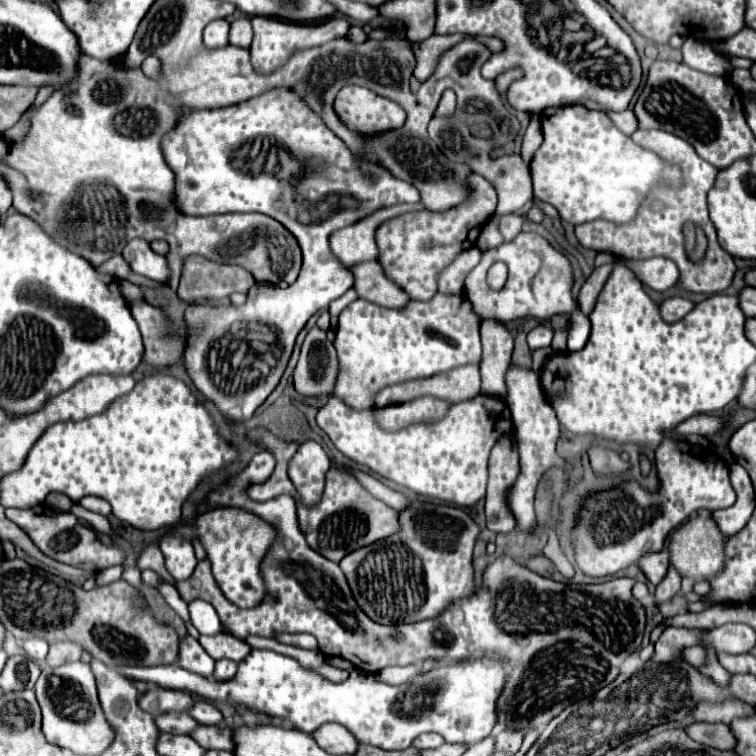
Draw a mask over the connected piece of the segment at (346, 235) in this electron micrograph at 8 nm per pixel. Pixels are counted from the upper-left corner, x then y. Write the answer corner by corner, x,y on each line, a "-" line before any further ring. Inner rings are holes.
394,204
388,208
380,208
374,214
370,214
364,220
358,220
352,226
346,226
342,230
332,232
332,242
336,244
336,258
342,260
342,264
352,266
364,260
378,260
378,248
374,242
376,228
394,216
420,210
418,204

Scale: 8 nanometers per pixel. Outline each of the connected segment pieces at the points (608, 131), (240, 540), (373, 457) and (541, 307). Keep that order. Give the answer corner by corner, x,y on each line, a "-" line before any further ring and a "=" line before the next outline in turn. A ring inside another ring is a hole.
576,104
546,108
540,124
544,142
530,162
534,196
552,204
560,218
574,226
596,218
618,224
630,222
636,216
640,200
658,182
680,186
682,174
676,166
664,164
654,152
632,142
602,112
=
218,508
218,510
210,510
206,514
198,516
196,526
180,526
178,532
190,540
194,536
198,536
202,540
208,560
212,562
212,574
214,574
220,590
224,592
224,596
230,602
234,602
240,608
252,608
264,600
266,586
262,582
262,574
260,574
258,566
276,536
276,532
274,532
274,528
270,528
270,524
266,524
264,520
260,520
258,516
254,516
252,512
246,512
246,510
=
332,396
316,415
316,422
332,440
332,444
348,456
352,462
360,466
368,466
372,472
394,480
400,486
410,488
416,494
434,496
440,502
467,508
475,505
486,495
488,483
488,456
492,446
502,438
502,434
510,434
512,420
510,410
504,404
504,400
494,400
486,396
476,396
472,400
466,400
462,404
452,404
446,418
442,418
436,424
412,424
398,432
386,432
382,430
374,420
374,410
354,410
346,406
342,400
=
522,232
512,242
504,242
502,246
494,250
486,250
482,254
482,262
468,274
464,284
466,296
470,296
470,304
474,304
474,312
482,316
482,320
502,320
502,324
508,324
518,318
538,318
546,320
552,316
568,314
570,332
568,332
567,349
570,352
578,352
586,346
590,336
590,320
580,312
572,298
572,268
570,262
556,252
542,236
534,232
-
494,262
506,262
508,264
508,280
504,288
494,292
486,284
488,268

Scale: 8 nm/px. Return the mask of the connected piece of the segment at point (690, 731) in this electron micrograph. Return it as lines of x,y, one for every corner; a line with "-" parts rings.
694,722
684,728
686,734
692,740
698,740
700,744
718,748
718,750
732,750
736,746
736,738
732,736
730,728
726,724
706,724
706,722

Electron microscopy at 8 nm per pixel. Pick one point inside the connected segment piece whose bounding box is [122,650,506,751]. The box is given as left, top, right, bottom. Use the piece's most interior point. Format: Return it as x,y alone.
458,701

